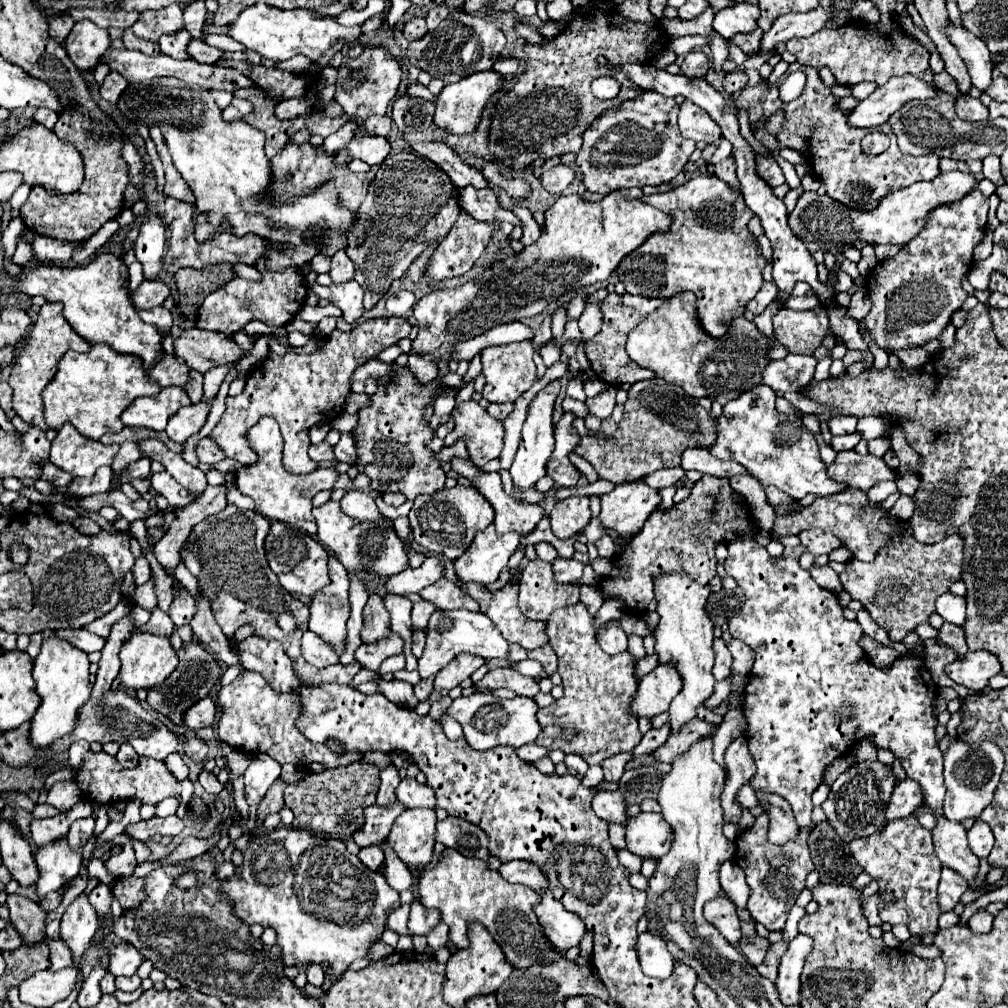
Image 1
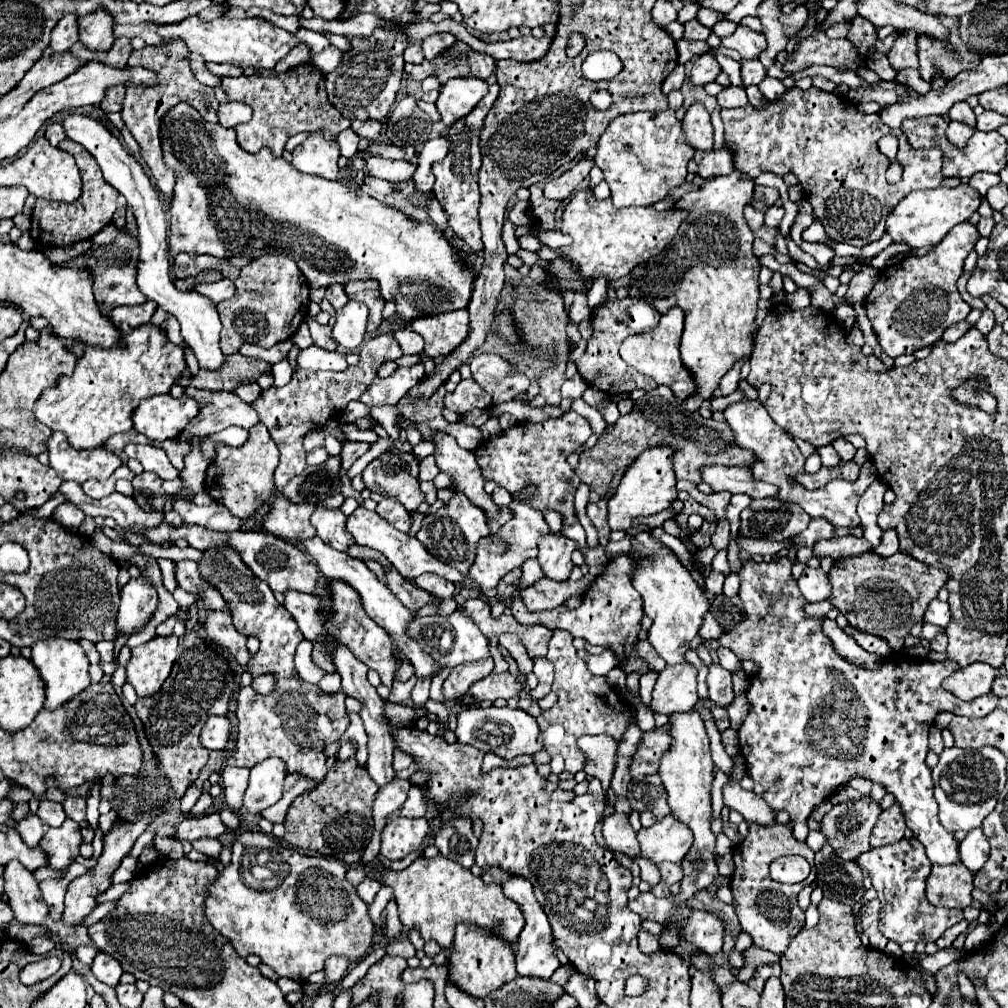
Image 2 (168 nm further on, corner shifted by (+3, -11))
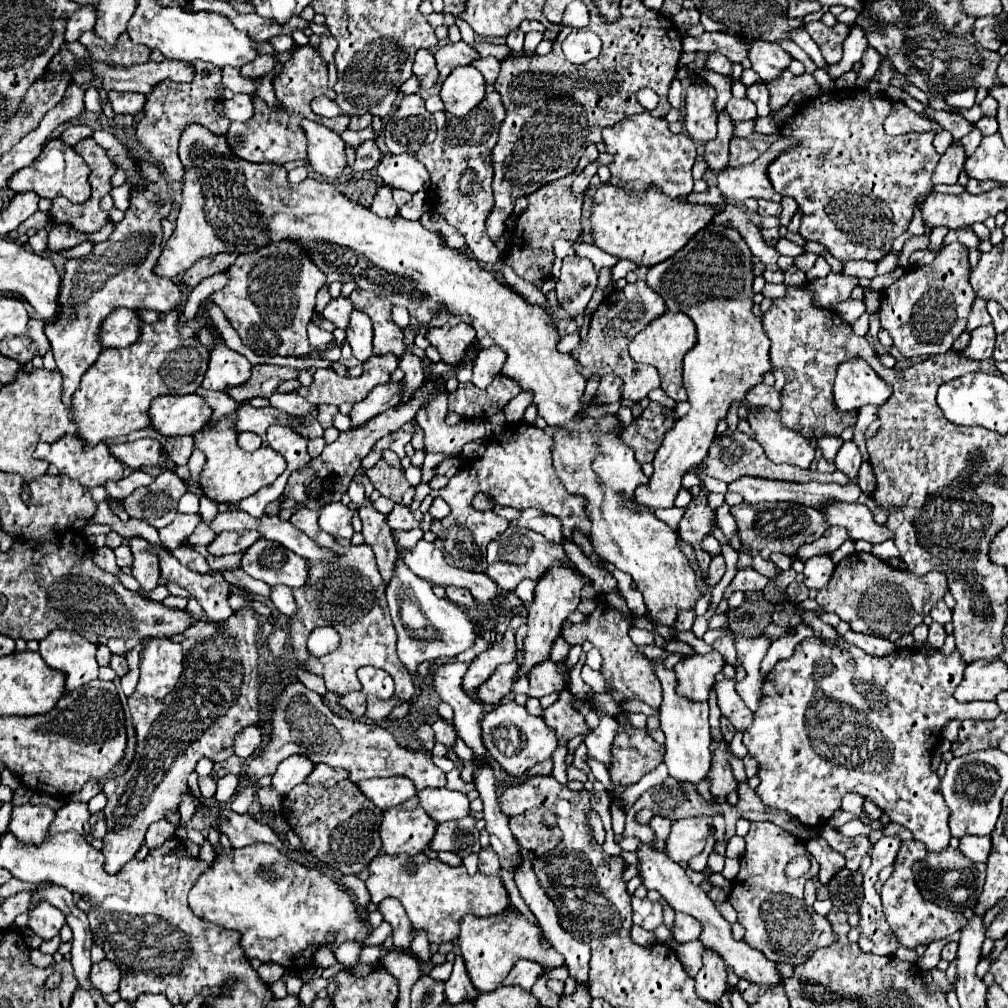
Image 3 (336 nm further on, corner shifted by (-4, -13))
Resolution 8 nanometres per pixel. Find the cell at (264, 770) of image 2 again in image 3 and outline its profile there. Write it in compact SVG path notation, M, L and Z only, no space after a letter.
M292 755L278 765L272 777L272 787L278 791L280 797L284 797L290 793L292 787L304 783L308 773L312 773L312 769L314 769L314 763L308 757Z

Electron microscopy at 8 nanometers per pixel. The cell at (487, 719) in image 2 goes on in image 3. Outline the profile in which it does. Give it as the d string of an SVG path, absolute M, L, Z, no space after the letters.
M516 701L502 703L498 709L490 711L482 719L482 741L488 749L488 757L494 759L504 773L510 777L524 777L524 773L540 761L552 757L554 749L558 747L558 737L554 729L548 729L542 717L534 717L526 711L526 707L518 705Z

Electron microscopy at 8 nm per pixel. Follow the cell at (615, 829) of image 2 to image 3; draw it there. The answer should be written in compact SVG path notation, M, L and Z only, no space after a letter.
M642 845L636 853L640 857L640 863L642 863L642 879L644 879L644 885L646 889L656 889L666 901L668 905L674 909L674 911L680 911L680 913L686 913L686 915L692 915L694 919L700 921L702 925L702 935L700 935L700 941L706 949L712 949L716 951L730 967L732 971L740 977L740 979L746 979L758 987L766 987L766 989L772 989L776 985L780 985L784 981L784 977L778 973L776 965L772 961L768 961L760 951L748 947L744 941L736 941L732 937L732 931L730 931L730 923L718 913L718 909L714 907L714 903L710 901L710 897L702 891L702 887L694 885L684 869L674 863L672 859L668 859L662 851L656 851L656 849L650 849L646 845Z

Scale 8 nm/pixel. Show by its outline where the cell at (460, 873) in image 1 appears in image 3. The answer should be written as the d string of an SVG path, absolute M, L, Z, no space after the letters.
M378 853L368 865L368 873L370 877L366 881L366 887L372 895L374 907L378 907L380 901L386 897L398 899L408 913L412 927L426 931L428 941L436 945L458 939L458 921L466 913L472 913L476 917L488 917L506 911L510 905L508 893L498 875L484 875L480 871L468 875L464 865L450 867L430 853L420 853L414 857L402 853Z

